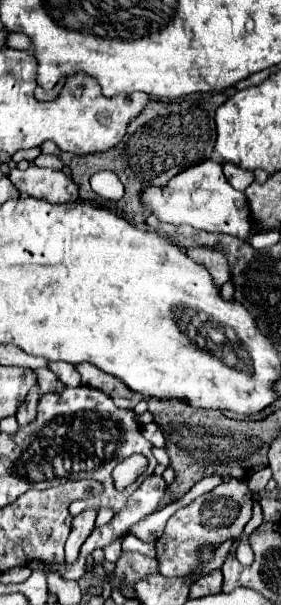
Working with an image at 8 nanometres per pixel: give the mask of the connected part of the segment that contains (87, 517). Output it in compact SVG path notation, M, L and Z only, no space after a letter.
M85 510L85 512L81 512L79 516L73 518L73 530L71 530L69 540L65 544L65 562L67 564L77 560L81 544L87 540L87 536L95 528L95 516L97 516L95 510Z

